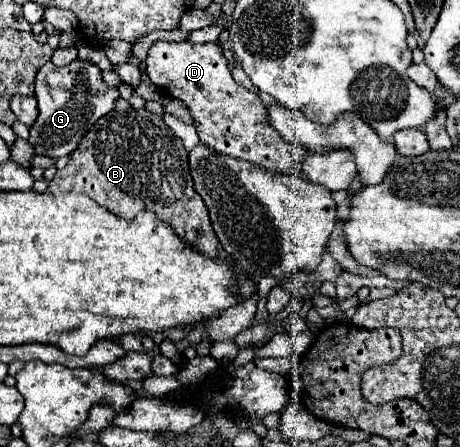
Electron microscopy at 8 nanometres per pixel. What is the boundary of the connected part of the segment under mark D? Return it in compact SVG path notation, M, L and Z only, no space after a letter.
M155 43L147 53L147 75L165 95L179 99L187 105L189 113L197 121L197 133L199 133L201 143L215 149L217 153L229 155L233 159L251 161L253 165L259 165L261 169L269 173L297 173L299 163L303 161L305 155L309 155L305 147L287 143L285 139L279 139L279 135L275 135L275 129L267 123L267 109L261 103L261 99L233 81L227 59L223 57L223 49L219 47L219 43L201 43L201 45Z

